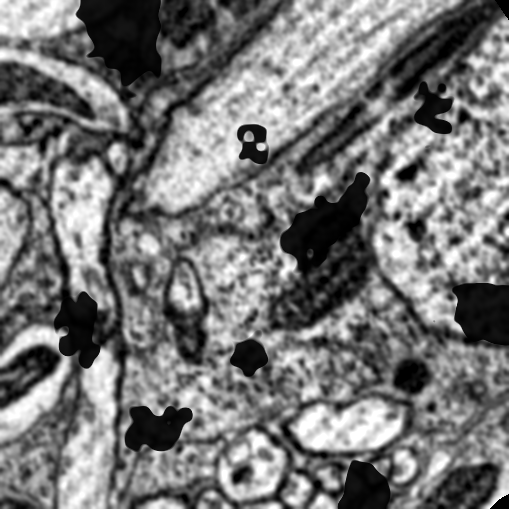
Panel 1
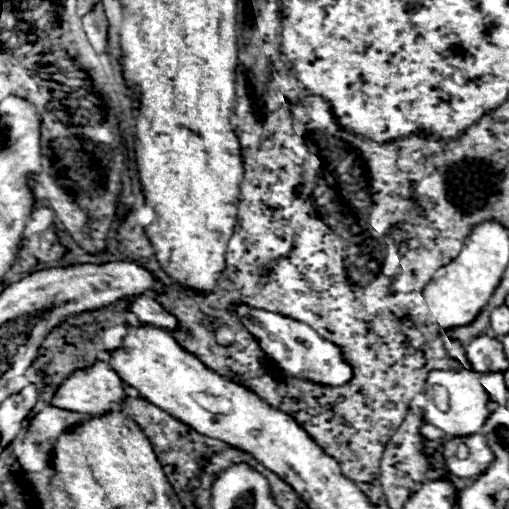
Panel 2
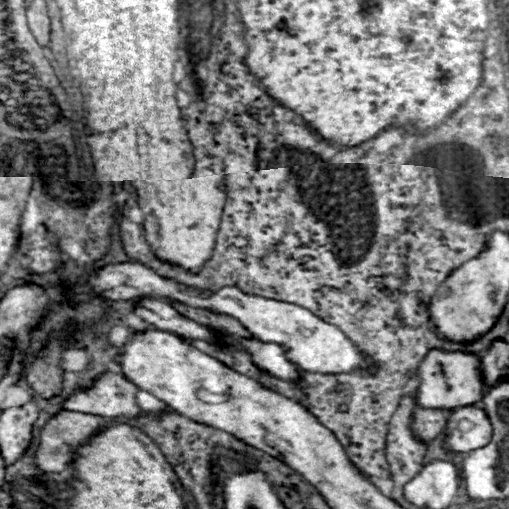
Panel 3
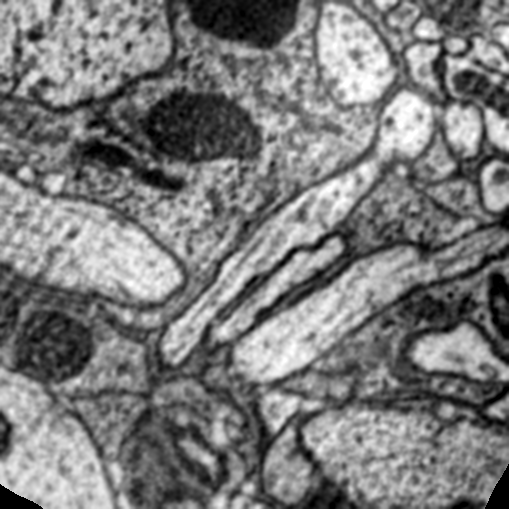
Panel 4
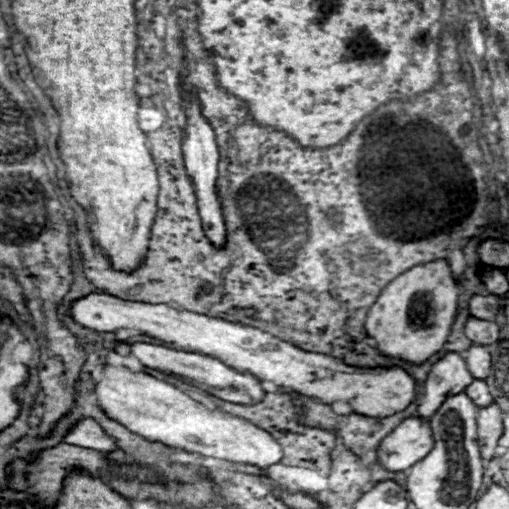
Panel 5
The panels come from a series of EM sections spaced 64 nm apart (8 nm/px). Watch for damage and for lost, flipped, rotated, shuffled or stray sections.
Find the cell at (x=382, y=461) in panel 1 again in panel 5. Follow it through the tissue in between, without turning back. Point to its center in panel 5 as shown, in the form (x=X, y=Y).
(x=497, y=282)

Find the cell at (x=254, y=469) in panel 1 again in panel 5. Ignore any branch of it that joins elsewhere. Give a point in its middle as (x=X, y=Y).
(x=371, y=392)

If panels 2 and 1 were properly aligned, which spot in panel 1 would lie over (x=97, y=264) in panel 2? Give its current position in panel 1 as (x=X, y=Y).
(x=124, y=103)

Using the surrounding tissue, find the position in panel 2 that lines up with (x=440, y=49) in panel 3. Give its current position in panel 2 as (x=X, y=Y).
(x=481, y=49)

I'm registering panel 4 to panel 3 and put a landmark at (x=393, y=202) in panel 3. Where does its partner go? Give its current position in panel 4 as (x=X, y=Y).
(x=225, y=80)

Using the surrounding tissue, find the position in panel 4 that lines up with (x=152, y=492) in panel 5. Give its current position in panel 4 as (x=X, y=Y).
(x=371, y=378)

